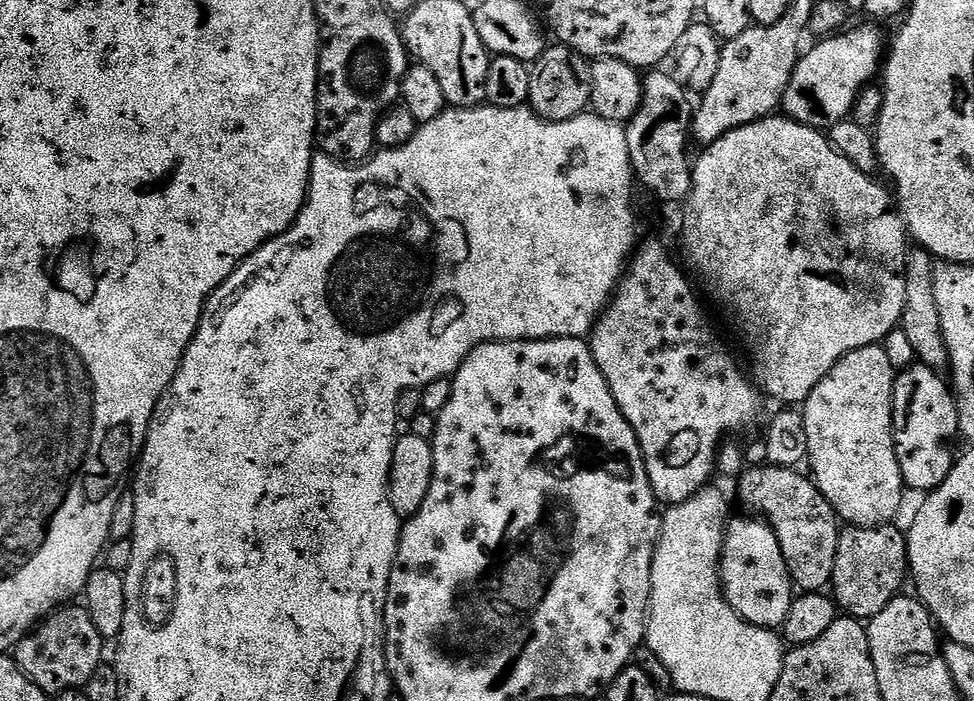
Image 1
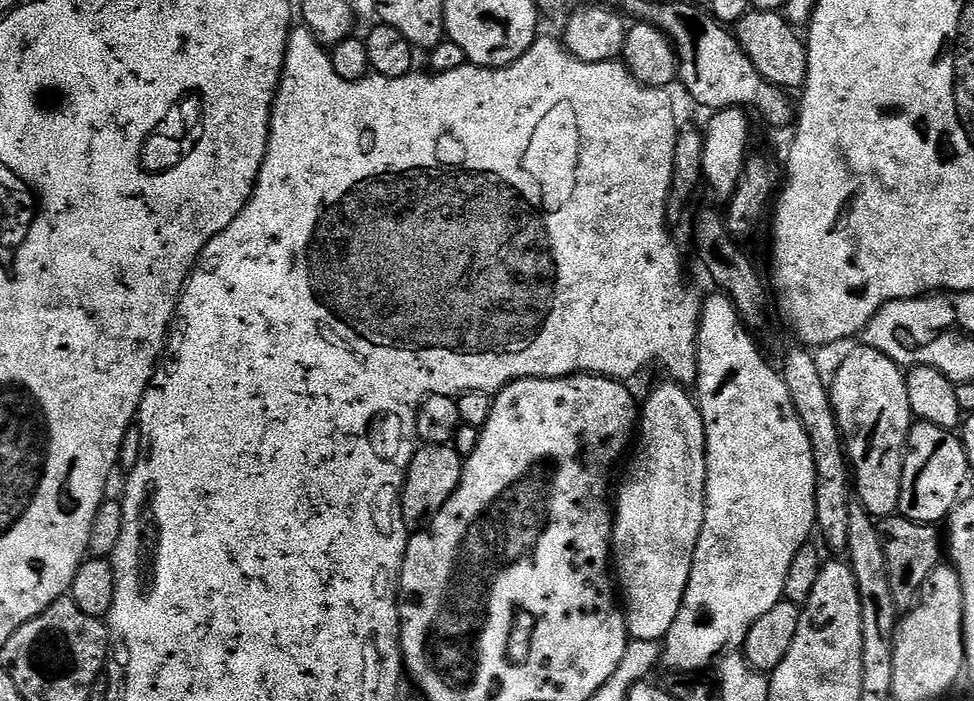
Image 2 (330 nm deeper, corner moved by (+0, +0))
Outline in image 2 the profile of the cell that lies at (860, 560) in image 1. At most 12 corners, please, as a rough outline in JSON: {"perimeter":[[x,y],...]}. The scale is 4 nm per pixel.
{"perimeter":[[879,521],[897,613],[916,606],[942,560],[931,524]]}

